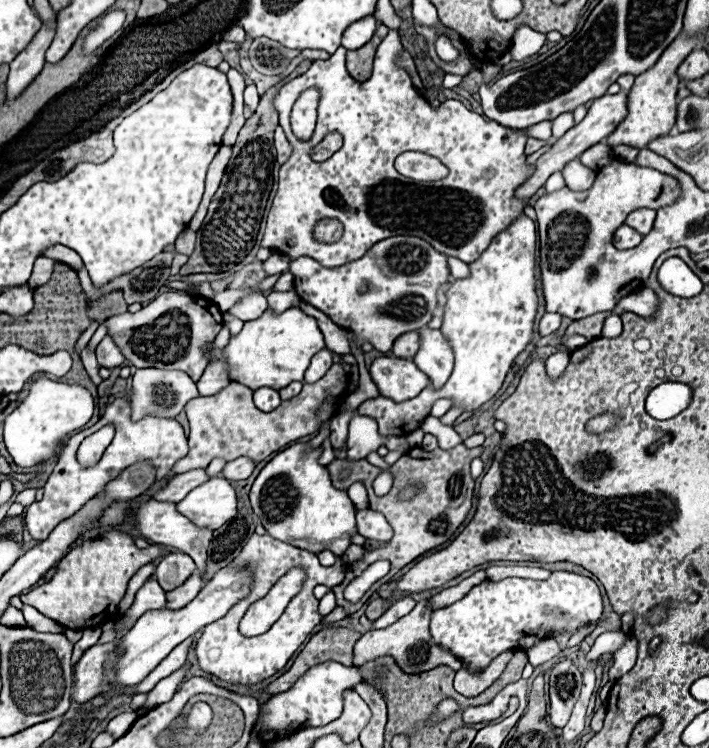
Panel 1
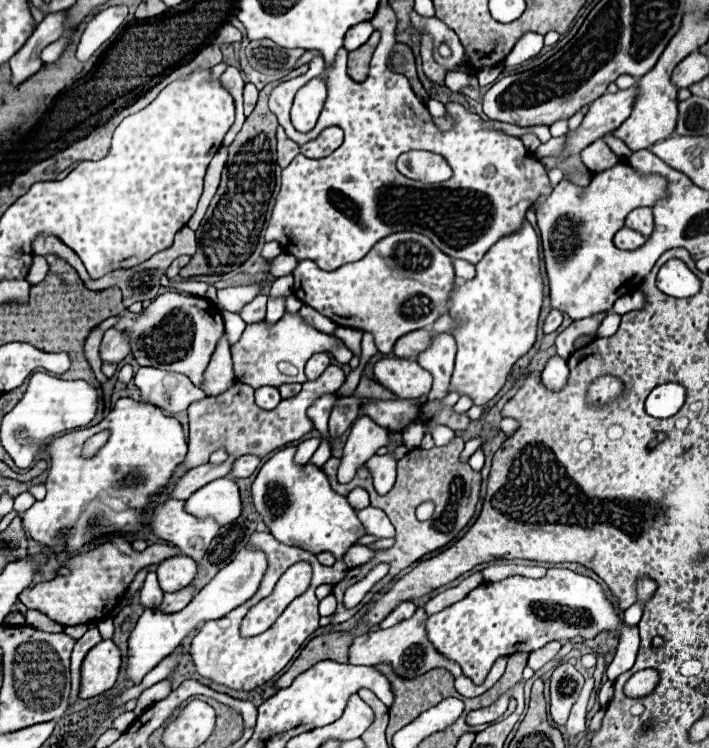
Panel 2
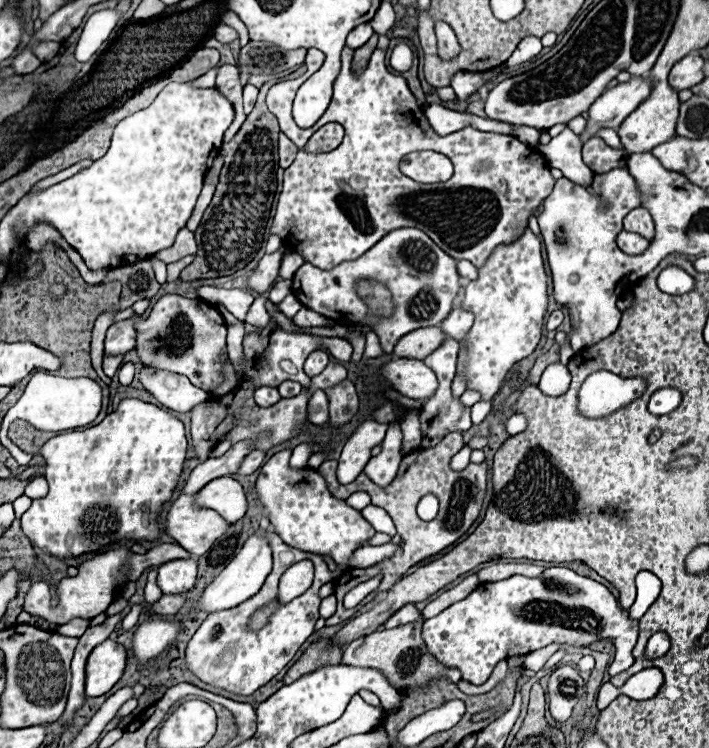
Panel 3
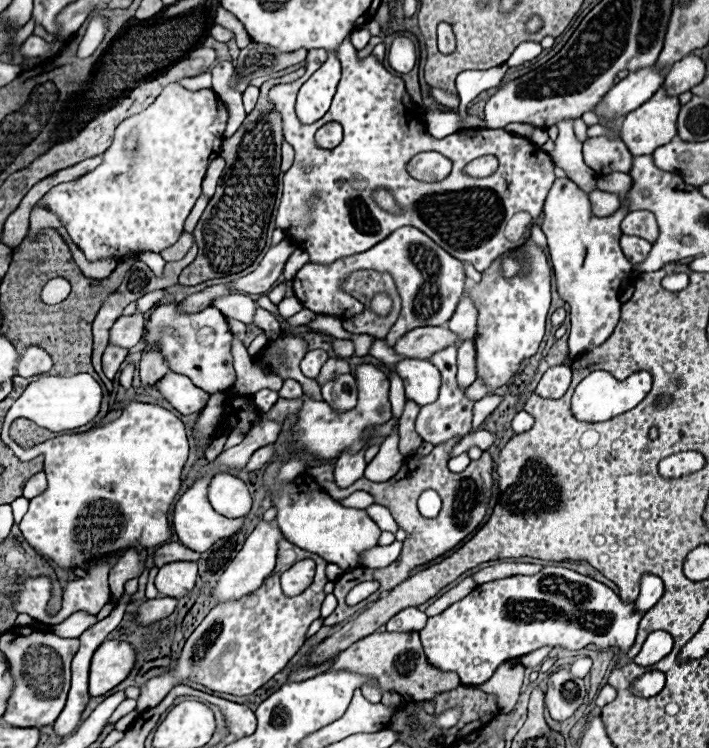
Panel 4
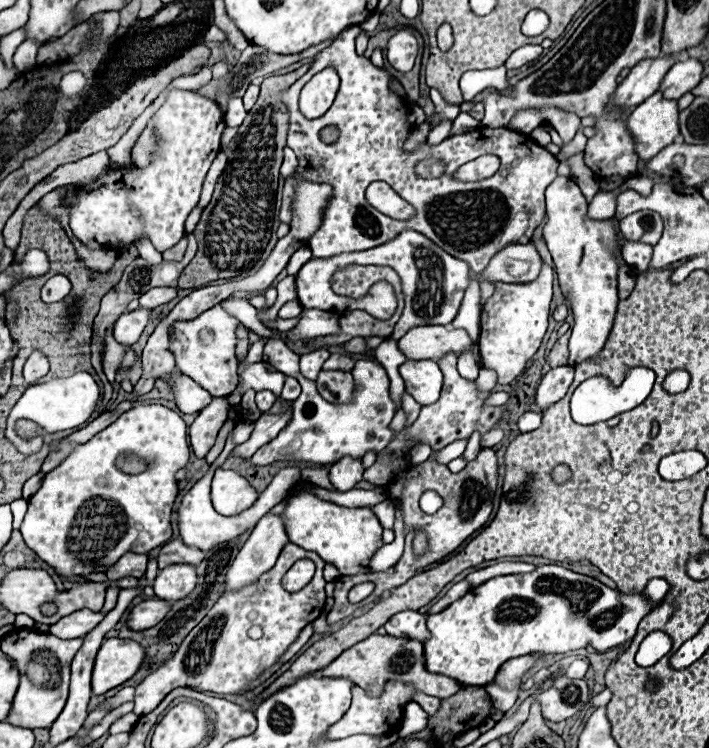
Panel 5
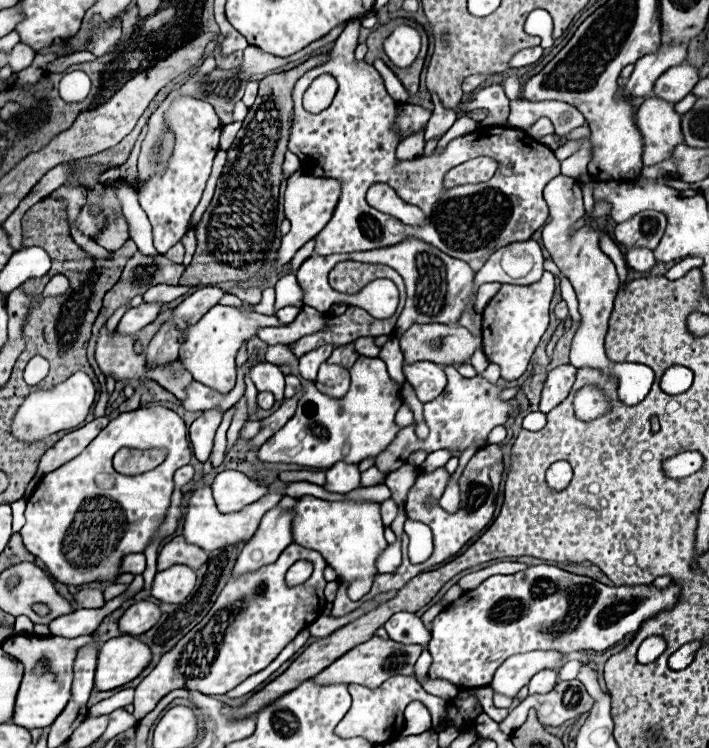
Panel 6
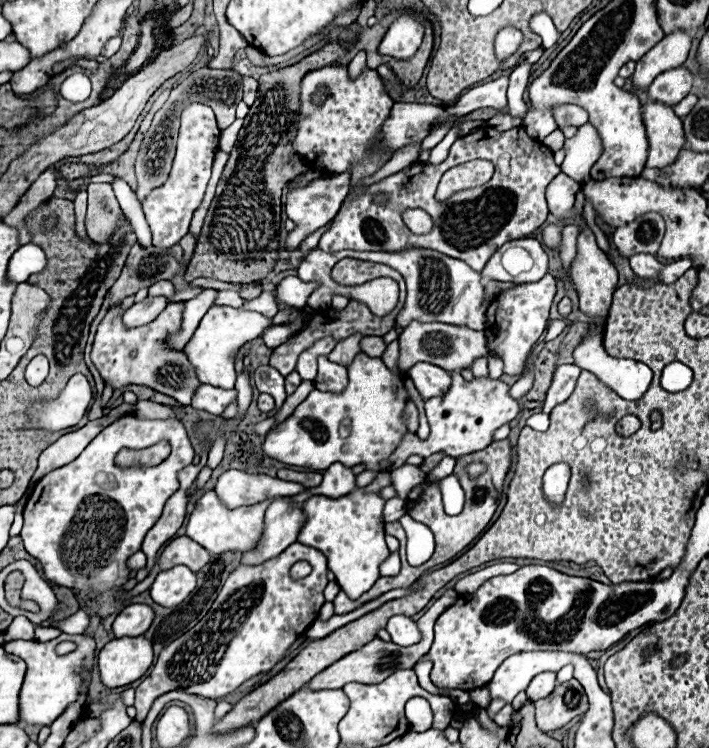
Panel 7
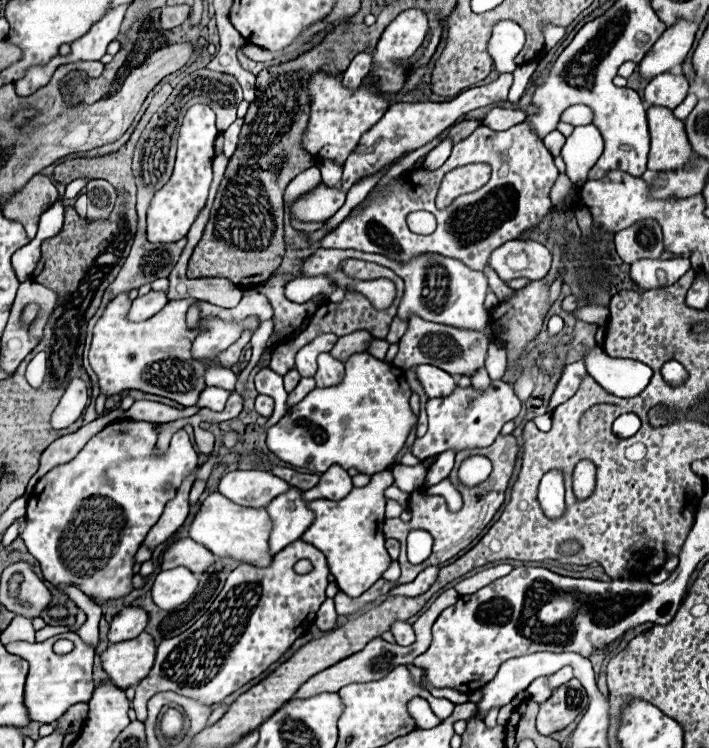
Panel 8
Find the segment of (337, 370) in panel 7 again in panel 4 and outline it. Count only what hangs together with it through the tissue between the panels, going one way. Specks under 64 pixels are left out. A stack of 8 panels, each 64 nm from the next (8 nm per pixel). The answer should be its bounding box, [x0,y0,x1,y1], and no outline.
[322,374,356,412]

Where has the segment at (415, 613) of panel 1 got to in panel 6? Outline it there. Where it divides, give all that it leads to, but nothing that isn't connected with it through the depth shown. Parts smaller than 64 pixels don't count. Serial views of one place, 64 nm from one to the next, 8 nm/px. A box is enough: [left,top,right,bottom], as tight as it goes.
[314,636,460,700]

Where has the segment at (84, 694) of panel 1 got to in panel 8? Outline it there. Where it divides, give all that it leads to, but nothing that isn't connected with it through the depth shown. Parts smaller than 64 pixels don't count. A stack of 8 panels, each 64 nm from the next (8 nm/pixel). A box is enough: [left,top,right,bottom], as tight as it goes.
[100,632,154,688]

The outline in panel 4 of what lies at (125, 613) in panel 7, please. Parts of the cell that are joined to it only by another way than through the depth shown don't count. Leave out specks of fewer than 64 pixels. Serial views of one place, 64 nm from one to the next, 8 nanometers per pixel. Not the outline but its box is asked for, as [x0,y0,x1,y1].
[136,598,178,626]

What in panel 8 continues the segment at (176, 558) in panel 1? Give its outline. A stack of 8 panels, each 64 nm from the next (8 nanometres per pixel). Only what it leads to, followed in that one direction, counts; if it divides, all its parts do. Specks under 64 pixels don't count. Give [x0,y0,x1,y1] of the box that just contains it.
[152,566,198,610]

